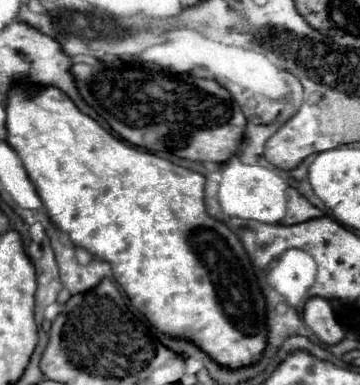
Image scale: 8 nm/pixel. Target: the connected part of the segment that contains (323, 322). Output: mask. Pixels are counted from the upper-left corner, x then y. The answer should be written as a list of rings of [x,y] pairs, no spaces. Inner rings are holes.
[[[311,297],[305,303],[303,321],[327,345],[339,343],[343,339],[343,329],[335,321],[335,315],[333,315],[329,301],[323,297]]]

